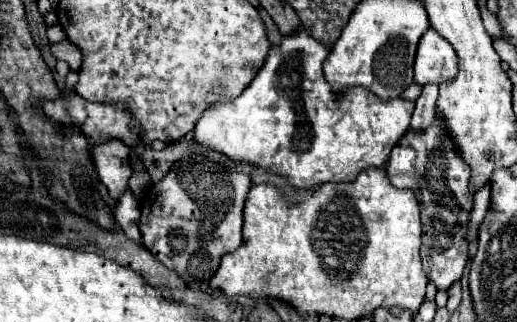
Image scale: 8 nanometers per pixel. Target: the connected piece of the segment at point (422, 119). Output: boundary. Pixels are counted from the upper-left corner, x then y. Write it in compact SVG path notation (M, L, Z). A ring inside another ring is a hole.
M427 83L427 85L423 85L421 97L415 101L417 107L415 107L415 111L413 111L411 127L417 127L417 129L429 127L429 119L433 119L435 107L437 107L437 91L439 91L439 85L437 85L437 83Z

